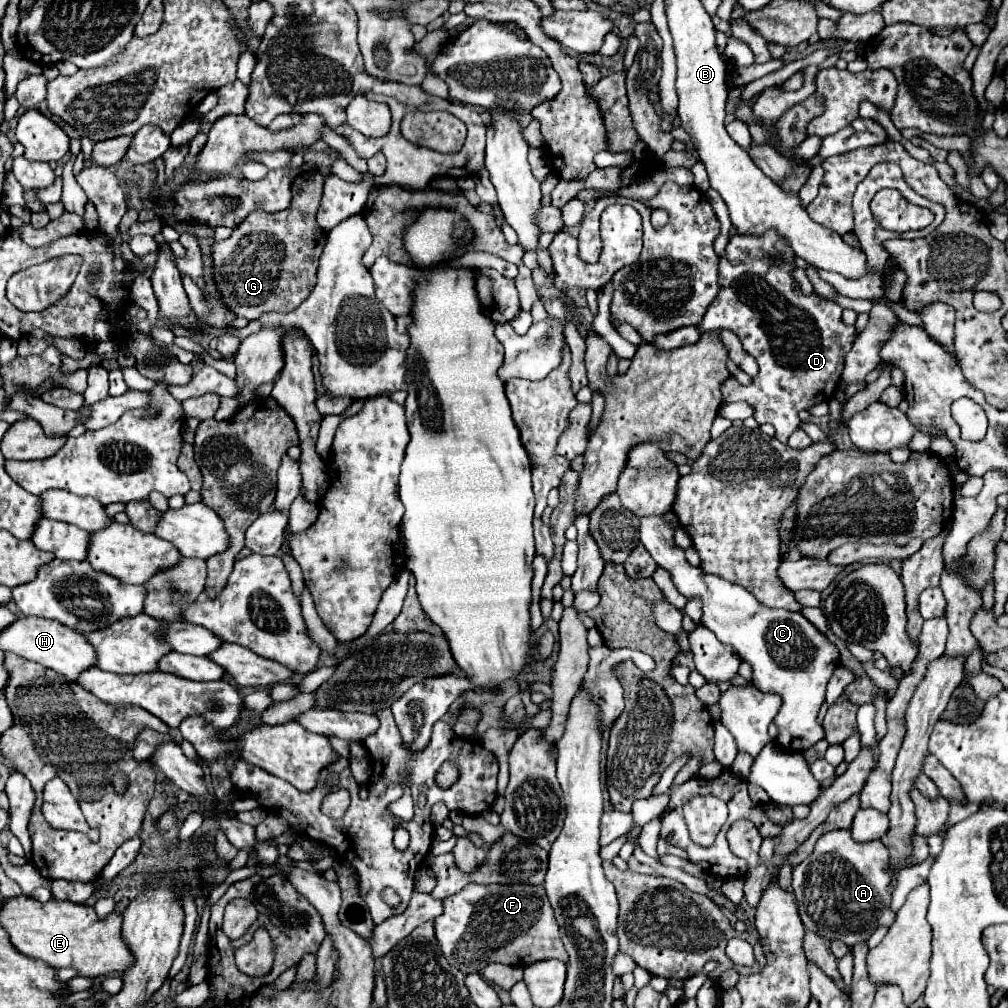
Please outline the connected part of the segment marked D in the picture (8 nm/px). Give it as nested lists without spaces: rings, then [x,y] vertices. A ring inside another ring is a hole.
[[[768,231],[762,237],[752,235],[734,235],[726,245],[724,255],[718,259],[718,281],[732,281],[732,285],[720,285],[714,301],[706,309],[706,315],[698,321],[698,331],[714,331],[714,329],[728,329],[736,333],[744,345],[744,349],[756,357],[760,371],[752,379],[750,385],[742,385],[730,377],[722,385],[724,403],[726,401],[748,401],[754,407],[754,419],[762,423],[772,423],[776,427],[776,439],[786,443],[788,437],[798,429],[800,419],[798,413],[802,409],[810,409],[822,401],[830,401],[832,393],[838,387],[838,379],[844,369],[844,357],[854,343],[854,327],[842,323],[842,307],[834,301],[822,299],[816,293],[804,295],[798,293],[796,279],[792,271],[796,269],[794,255],[784,249],[784,241],[778,237],[776,231]],[[774,259],[782,259],[780,265]]]

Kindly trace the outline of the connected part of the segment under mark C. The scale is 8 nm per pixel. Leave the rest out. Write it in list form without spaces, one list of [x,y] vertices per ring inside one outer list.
[[[662,517],[640,519],[640,541],[650,551],[652,559],[672,575],[676,589],[684,597],[700,599],[702,625],[708,627],[722,643],[734,647],[742,661],[752,665],[752,671],[754,671],[752,683],[760,691],[778,693],[782,697],[782,707],[774,719],[774,723],[778,725],[778,737],[776,737],[778,745],[784,747],[786,751],[790,751],[790,749],[808,749],[814,743],[818,743],[824,737],[824,729],[822,729],[822,725],[818,725],[816,715],[820,711],[820,705],[824,703],[826,685],[828,685],[832,673],[840,667],[838,647],[832,641],[828,641],[828,637],[822,631],[818,631],[802,613],[790,613],[786,609],[770,609],[770,607],[758,603],[758,599],[754,599],[754,595],[750,595],[750,591],[746,591],[744,587],[738,587],[736,583],[730,583],[718,575],[708,575],[700,567],[686,563],[684,549],[678,547],[674,541],[674,527],[670,527],[670,523],[666,523]]]

